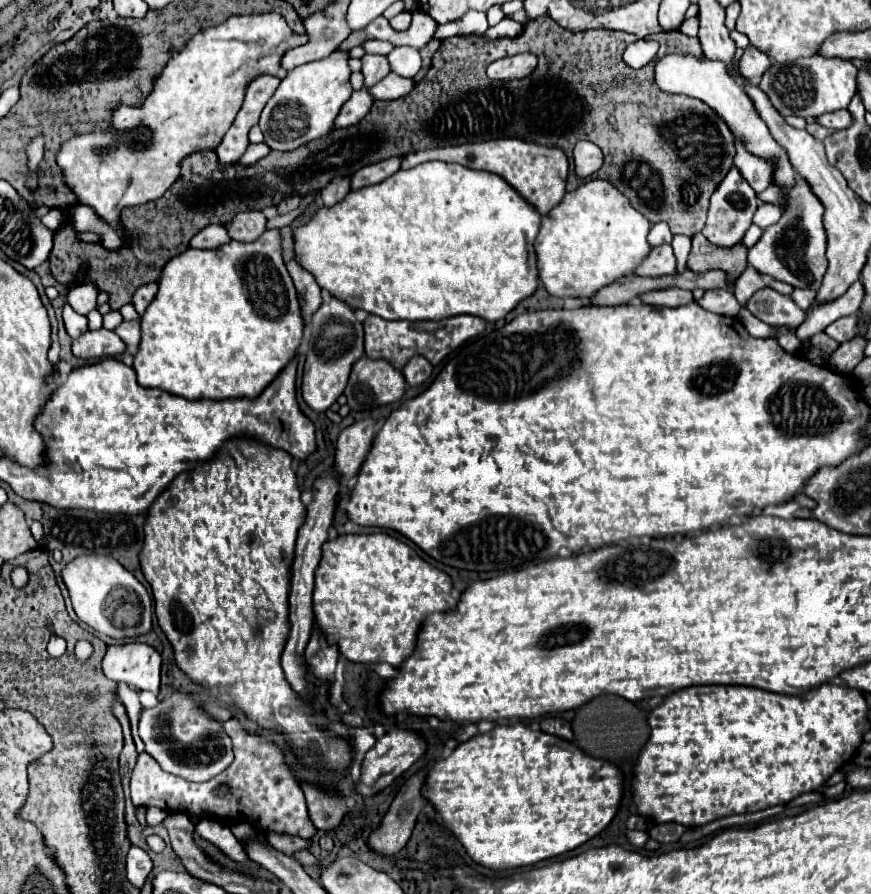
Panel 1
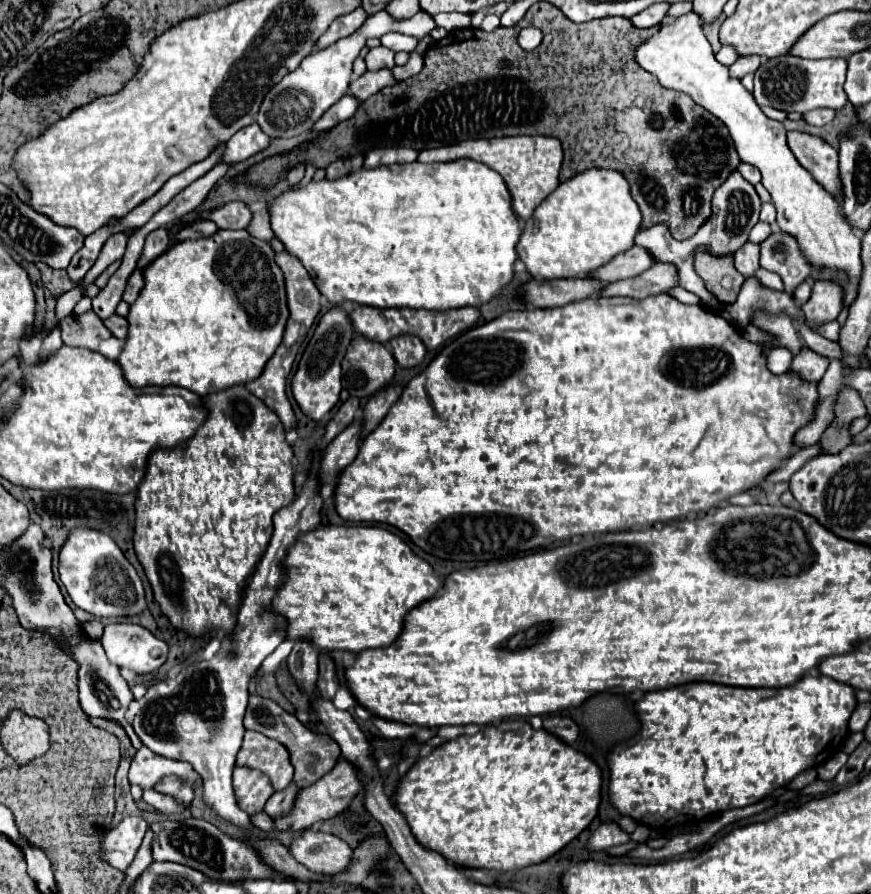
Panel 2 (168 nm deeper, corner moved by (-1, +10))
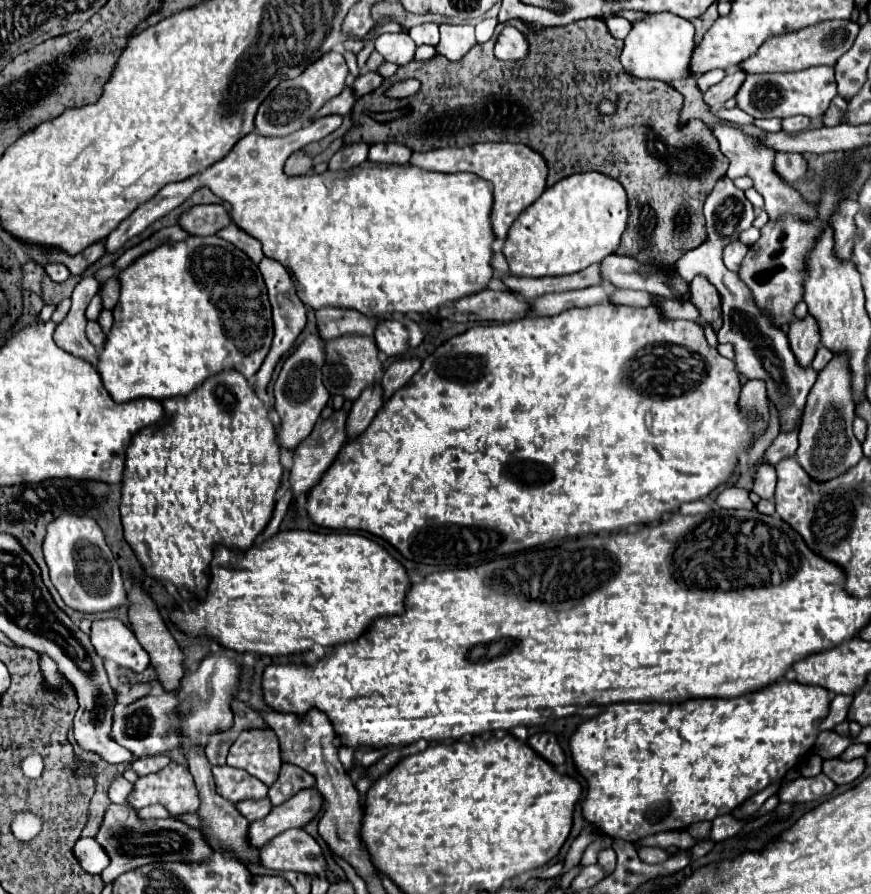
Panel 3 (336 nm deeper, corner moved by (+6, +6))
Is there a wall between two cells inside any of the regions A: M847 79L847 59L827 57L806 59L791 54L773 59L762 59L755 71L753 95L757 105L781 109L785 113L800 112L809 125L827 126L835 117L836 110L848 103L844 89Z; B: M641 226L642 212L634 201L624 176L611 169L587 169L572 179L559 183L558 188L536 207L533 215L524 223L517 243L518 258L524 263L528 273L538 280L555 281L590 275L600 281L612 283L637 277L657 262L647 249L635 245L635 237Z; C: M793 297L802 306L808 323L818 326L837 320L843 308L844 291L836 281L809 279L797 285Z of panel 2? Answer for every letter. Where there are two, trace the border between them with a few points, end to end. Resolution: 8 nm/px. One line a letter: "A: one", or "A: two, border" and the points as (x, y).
A: two, border (835, 110), (829, 107), (818, 107), (803, 114)
B: two, border (635, 246), (616, 254), (589, 274)
C: two, border (812, 281), (810, 296), (801, 305)

